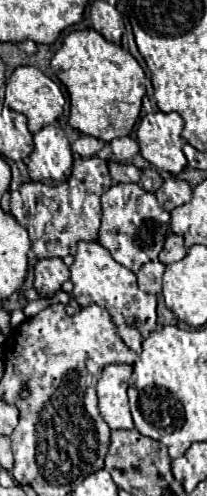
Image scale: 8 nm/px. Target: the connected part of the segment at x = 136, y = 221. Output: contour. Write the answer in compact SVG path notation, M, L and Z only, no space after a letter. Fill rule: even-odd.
M136 183L112 185L112 189L101 197L101 205L102 217L98 231L98 243L106 247L118 263L138 273L138 269L144 263L158 259L158 253L164 245L166 231L170 225L170 213L166 213L158 205L154 193L144 191ZM106 209L108 209L108 221L106 221Z

